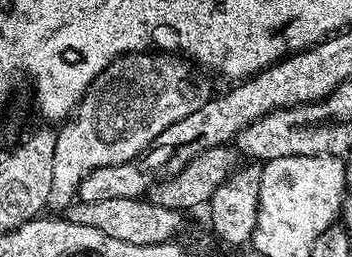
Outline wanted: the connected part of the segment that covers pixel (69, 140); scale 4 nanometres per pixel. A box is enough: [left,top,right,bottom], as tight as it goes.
[48,57,207,212]

